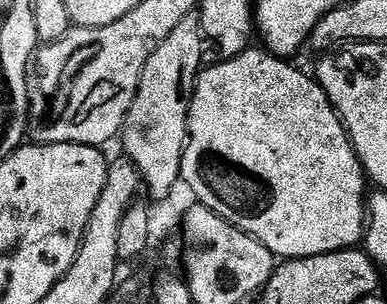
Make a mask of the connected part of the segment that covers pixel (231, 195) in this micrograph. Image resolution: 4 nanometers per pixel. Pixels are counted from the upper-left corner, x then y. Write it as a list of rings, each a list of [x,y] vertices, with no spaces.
[[[250,49],[239,53],[234,59],[214,62],[214,67],[206,66],[197,76],[193,99],[189,103],[189,134],[185,140],[180,182],[186,183],[193,190],[193,195],[197,198],[194,200],[200,206],[219,213],[240,231],[255,236],[278,260],[306,259],[323,253],[356,248],[364,240],[367,226],[367,190],[365,191],[367,176],[357,156],[357,150],[349,139],[349,131],[341,122],[340,115],[329,104],[327,93],[312,74],[304,75],[289,64],[292,62],[270,55],[268,50],[260,50]]]

